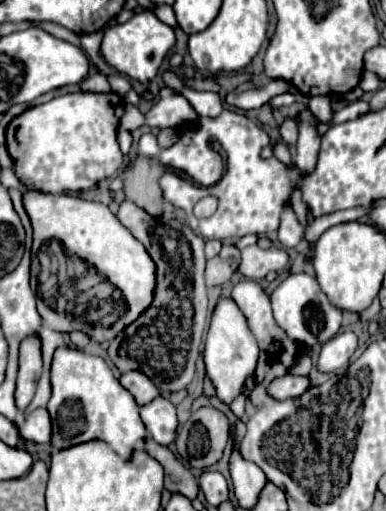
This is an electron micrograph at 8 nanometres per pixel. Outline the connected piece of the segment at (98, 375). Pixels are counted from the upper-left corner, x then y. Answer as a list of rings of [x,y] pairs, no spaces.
[[[68,346],[56,350],[52,360],[52,398],[48,402],[52,420],[50,446],[54,450],[102,440],[124,460],[130,460],[138,442],[144,442],[146,438],[146,428],[140,424],[138,410],[134,396],[122,388],[102,358]]]

